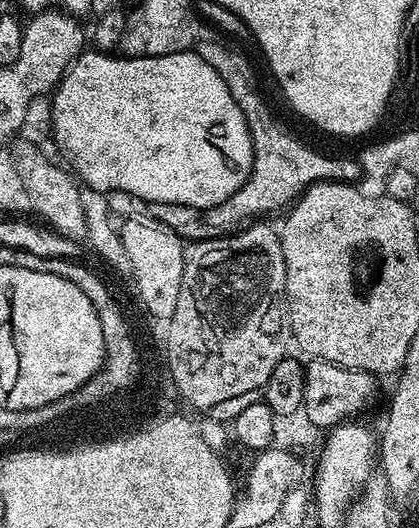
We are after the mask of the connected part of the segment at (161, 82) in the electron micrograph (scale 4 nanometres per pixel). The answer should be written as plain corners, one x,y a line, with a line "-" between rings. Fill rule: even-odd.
192,49
175,52
171,55
147,55
145,58
127,58
116,53
82,52
73,59
72,66
65,72
61,83
51,95
53,101
53,142
61,149
63,157
69,161
68,169
90,190
98,190
107,195
110,190
122,190
131,196
141,198
145,204
151,202
170,202
173,206
194,206
198,212
210,210
213,206
223,204
248,179
253,168
253,144
251,132
247,128
247,120
235,104
235,96
223,84
223,76
203,60

